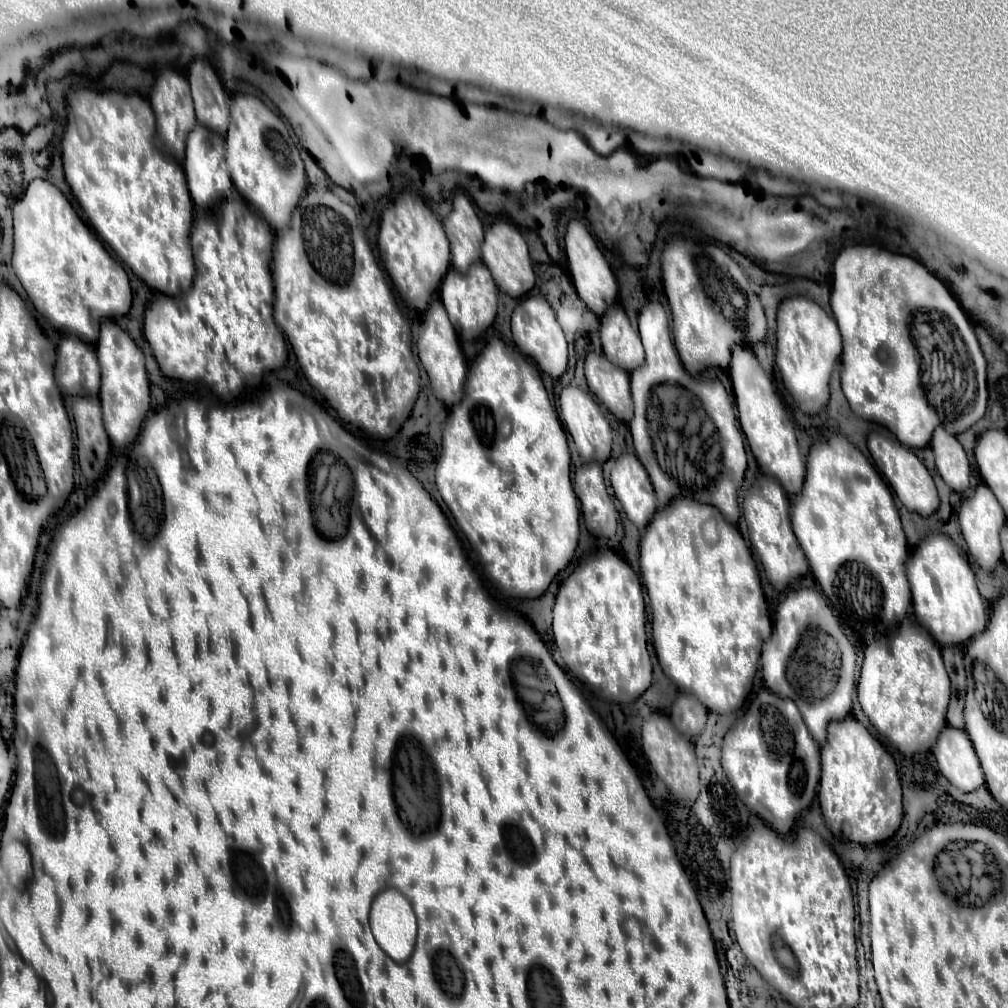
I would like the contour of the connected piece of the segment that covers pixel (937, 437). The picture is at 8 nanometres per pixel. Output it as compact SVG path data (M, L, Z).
M939 427L933 435L931 449L935 453L937 471L943 477L943 481L953 491L965 491L969 487L971 467L969 467L969 459L965 455L961 443Z

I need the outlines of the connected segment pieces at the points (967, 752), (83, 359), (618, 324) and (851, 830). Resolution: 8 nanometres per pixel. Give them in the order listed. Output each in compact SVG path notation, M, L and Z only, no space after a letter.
M947 725L945 731L941 731L941 739L935 743L933 755L941 775L959 791L969 793L985 783L981 763L965 731L957 731Z
M73 335L63 337L57 347L55 381L63 395L97 397L101 377L95 349Z
M613 305L601 319L601 345L603 355L619 369L631 373L645 363L641 337L631 327L623 307Z
M853 717L841 723L829 723L827 743L821 747L821 783L819 783L819 807L831 833L839 839L871 845L887 841L895 835L903 819L901 807L901 783L897 779L897 767L893 757L881 747L881 743Z

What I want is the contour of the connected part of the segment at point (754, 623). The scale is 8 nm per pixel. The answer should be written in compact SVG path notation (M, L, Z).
M675 499L665 509L657 511L657 515L653 517L653 523L649 523L649 527L643 531L643 537L641 537L641 559L639 559L639 563L641 563L641 577L645 581L647 595L651 599L653 647L655 647L655 653L657 653L657 659L659 659L659 665L661 665L663 673L681 691L695 695L707 707L707 711L713 711L713 713L719 713L719 715L739 711L743 707L743 703L745 703L745 697L749 695L749 691L753 687L753 679L755 679L755 673L757 673L757 667L759 667L759 659L761 659L761 649L763 649L763 643L769 639L771 619L769 619L767 603L765 603L765 597L763 597L757 565L753 561L753 555L751 555L747 543L743 541L741 533L737 531L737 527L733 527L731 523L727 523L723 519L723 515L715 507L709 507L709 505L703 505L703 503L693 503L693 499Z

